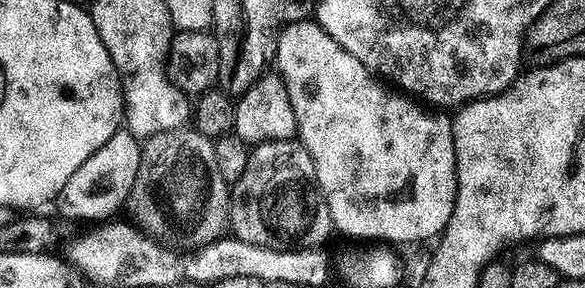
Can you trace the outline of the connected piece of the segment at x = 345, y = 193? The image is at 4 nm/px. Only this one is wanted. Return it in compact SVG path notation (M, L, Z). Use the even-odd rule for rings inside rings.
M305 20L302 22L289 22L283 27L285 30L279 31L278 37L275 39L274 45L274 64L276 60L276 67L274 67L275 73L279 75L281 82L284 83L284 90L288 93L288 103L294 114L294 120L296 121L296 138L298 139L304 151L308 154L308 161L310 163L311 173L314 175L314 186L318 191L319 197L322 199L322 205L325 210L328 211L330 220L332 221L333 227L337 231L341 230L344 234L349 234L352 238L368 238L364 240L375 240L380 244L396 244L392 242L424 242L435 239L439 235L440 231L444 229L445 223L449 220L449 214L453 208L453 200L455 198L455 158L453 156L452 138L451 138L451 123L447 117L445 118L431 118L427 114L429 111L425 109L419 101L413 100L411 97L405 96L403 93L397 92L395 89L389 88L383 81L377 80L370 71L368 71L362 63L358 60L354 60L354 56L350 56L350 52L346 52L339 46L330 35L327 34L320 27L320 23L315 20Z

